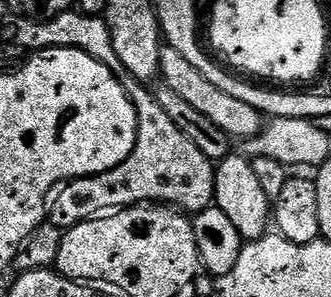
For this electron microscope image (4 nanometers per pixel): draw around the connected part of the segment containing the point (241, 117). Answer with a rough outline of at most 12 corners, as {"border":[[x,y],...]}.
{"border":[[163,47],[163,85],[228,137],[262,133],[264,114]]}

